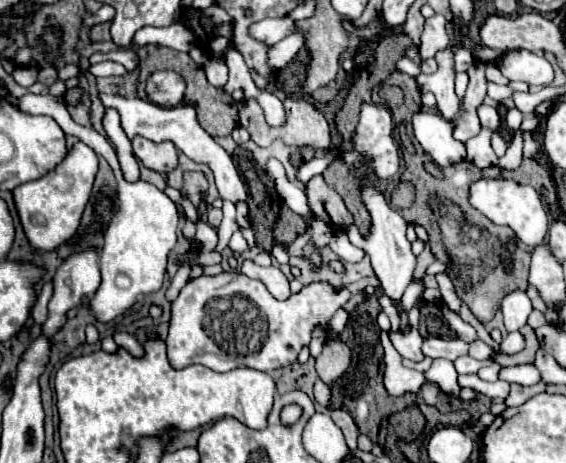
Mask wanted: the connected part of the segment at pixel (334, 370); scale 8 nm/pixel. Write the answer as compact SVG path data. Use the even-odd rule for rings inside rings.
M328 340L324 344L324 350L316 358L316 370L318 376L326 382L332 384L338 380L350 366L350 348L342 340Z

